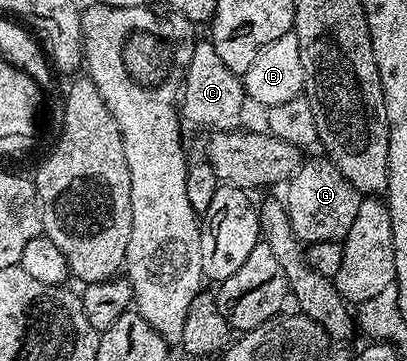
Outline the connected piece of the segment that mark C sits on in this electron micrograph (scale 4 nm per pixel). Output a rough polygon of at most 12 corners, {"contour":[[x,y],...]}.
{"contour":[[198,41],[179,99],[186,123],[230,132],[247,103],[242,79]]}

